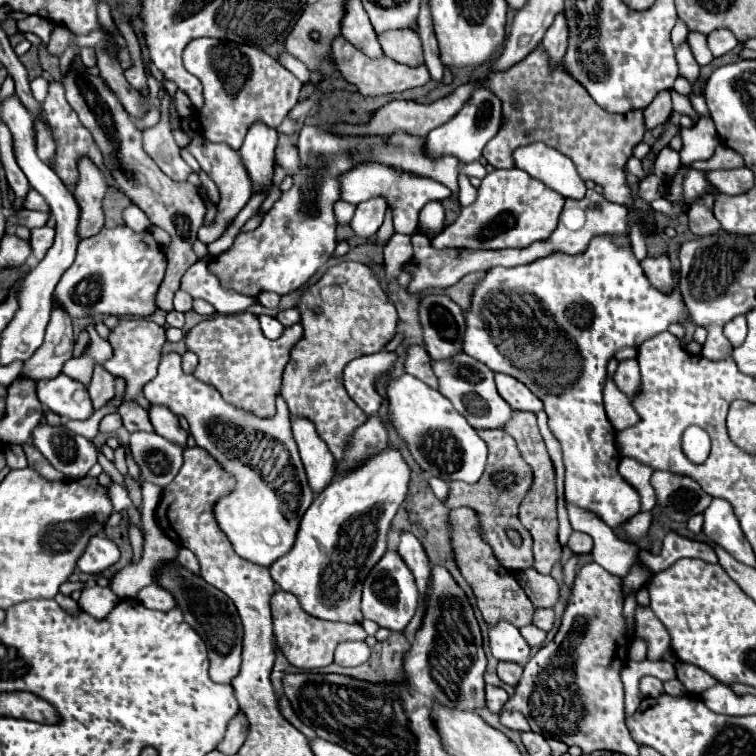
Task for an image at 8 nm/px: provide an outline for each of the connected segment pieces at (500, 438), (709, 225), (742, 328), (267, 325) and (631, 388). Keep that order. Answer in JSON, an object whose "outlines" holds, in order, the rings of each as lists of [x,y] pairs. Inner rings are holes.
{"outlines":[[[[478,430],[478,434],[488,444],[486,470],[484,470],[482,478],[476,484],[462,484],[462,482],[450,484],[450,500],[446,502],[446,506],[448,508],[468,506],[468,508],[474,508],[478,512],[484,540],[492,544],[494,554],[498,554],[498,560],[508,570],[532,568],[534,566],[532,536],[522,526],[522,522],[518,518],[518,506],[524,500],[524,496],[526,496],[526,492],[530,490],[530,484],[532,484],[532,468],[520,456],[520,452],[516,448],[516,442],[504,430]],[[506,528],[516,528],[522,534],[524,544],[520,548],[510,544],[510,540],[506,538]]],[[[704,196],[702,200],[696,200],[694,204],[690,204],[690,210],[688,210],[690,230],[696,236],[708,236],[720,230],[720,222],[714,218],[712,208],[714,208],[712,196]]],[[[736,316],[724,326],[724,336],[730,340],[730,344],[736,348],[746,338],[746,316]]],[[[264,314],[264,316],[258,316],[258,320],[260,320],[260,326],[262,326],[262,330],[264,330],[264,334],[268,338],[278,338],[282,334],[282,330],[284,330],[284,326],[272,316]]],[[[636,360],[620,362],[620,366],[614,374],[614,382],[616,382],[618,390],[624,392],[628,398],[636,398],[642,392],[642,376],[640,376],[638,362]]]]}

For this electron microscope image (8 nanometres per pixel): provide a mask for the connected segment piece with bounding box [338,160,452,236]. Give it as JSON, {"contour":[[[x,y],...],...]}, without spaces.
{"contour":[[[374,160],[368,162],[358,162],[354,168],[342,172],[338,176],[338,184],[340,184],[340,198],[350,202],[350,204],[360,204],[368,198],[374,196],[386,196],[388,204],[393,210],[393,225],[395,233],[408,234],[412,236],[418,228],[418,212],[420,208],[430,202],[430,200],[444,200],[448,198],[452,192],[450,188],[446,188],[444,184],[430,180],[430,178],[422,178],[422,176],[410,176],[410,174],[402,174],[402,176],[394,176],[394,172],[390,172],[388,166],[378,164]]]}

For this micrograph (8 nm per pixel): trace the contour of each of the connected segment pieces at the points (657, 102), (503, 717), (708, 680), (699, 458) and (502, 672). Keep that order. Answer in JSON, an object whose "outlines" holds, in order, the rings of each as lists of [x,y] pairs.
{"outlines":[[[[658,92],[654,96],[654,100],[648,104],[648,108],[644,110],[644,120],[646,120],[646,128],[654,128],[658,124],[664,124],[672,114],[672,100],[670,100],[670,92]]],[[[504,712],[504,714],[500,714],[500,724],[504,724],[510,730],[518,730],[518,732],[530,730],[526,718],[520,712]]],[[[678,662],[676,664],[676,676],[684,684],[686,692],[688,694],[694,694],[694,696],[700,694],[700,688],[712,688],[716,684],[716,680],[710,674],[706,674],[698,666],[684,664],[684,662]]],[[[690,426],[690,428],[684,432],[684,436],[682,436],[682,448],[684,448],[686,456],[688,456],[692,462],[700,464],[700,462],[704,462],[704,460],[708,458],[710,438],[708,438],[708,434],[706,434],[702,428]]],[[[498,662],[498,676],[502,682],[516,686],[520,676],[522,676],[522,666],[518,664],[508,664],[508,662]]]]}

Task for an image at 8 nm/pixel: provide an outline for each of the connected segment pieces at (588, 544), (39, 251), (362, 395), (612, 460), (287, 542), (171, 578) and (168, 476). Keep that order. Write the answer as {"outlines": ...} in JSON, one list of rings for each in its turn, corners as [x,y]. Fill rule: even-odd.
{"outlines":[[[[572,532],[570,540],[568,540],[568,546],[572,548],[572,552],[588,554],[588,552],[592,550],[592,540],[590,540],[590,536],[586,536],[584,532]]],[[[40,226],[40,228],[32,228],[32,254],[36,260],[42,260],[46,256],[46,252],[50,250],[50,246],[54,244],[54,234],[56,230],[50,226]]],[[[382,350],[378,354],[360,356],[344,368],[346,390],[366,416],[372,416],[378,412],[382,404],[382,396],[376,390],[376,380],[382,374],[394,370],[396,358],[398,358],[396,352]]],[[[594,236],[592,242],[588,244],[586,252],[582,254],[566,254],[566,252],[552,252],[544,258],[538,258],[530,264],[524,264],[524,266],[514,266],[514,268],[492,268],[488,270],[488,274],[484,276],[484,280],[478,284],[478,288],[474,290],[474,296],[472,296],[472,308],[470,312],[466,312],[466,336],[464,336],[464,352],[476,360],[480,360],[482,364],[486,364],[490,370],[494,372],[502,372],[502,374],[508,374],[508,376],[514,376],[518,378],[520,382],[524,382],[542,402],[544,402],[544,410],[548,412],[548,426],[552,430],[552,434],[560,440],[562,444],[562,454],[564,454],[564,466],[566,466],[566,488],[564,488],[564,494],[566,494],[566,500],[568,504],[574,504],[578,508],[584,508],[596,516],[600,516],[610,528],[614,526],[620,526],[622,522],[626,522],[628,518],[632,518],[638,510],[640,510],[640,496],[636,490],[632,490],[632,486],[618,474],[618,462],[620,462],[620,456],[618,456],[618,450],[616,450],[616,444],[614,444],[614,436],[616,436],[616,430],[612,428],[612,424],[608,422],[606,418],[606,412],[604,412],[604,406],[602,406],[602,390],[604,390],[604,384],[606,384],[606,366],[610,362],[610,356],[614,356],[620,348],[626,348],[626,346],[634,346],[638,348],[644,340],[668,330],[670,324],[682,324],[686,318],[690,318],[688,314],[688,308],[684,304],[684,298],[680,294],[680,288],[678,288],[678,282],[680,282],[680,272],[674,270],[672,272],[672,278],[674,278],[674,288],[670,294],[662,294],[658,292],[654,286],[650,286],[650,282],[646,280],[642,268],[640,268],[640,262],[638,258],[634,256],[632,252],[632,246],[622,246],[622,244],[616,244],[612,236]]],[[[174,352],[162,356],[158,376],[146,384],[144,396],[150,404],[160,404],[170,408],[174,414],[186,416],[190,424],[190,434],[196,438],[196,444],[208,450],[230,474],[236,476],[238,488],[234,488],[230,496],[218,500],[214,508],[214,516],[220,528],[230,538],[236,554],[260,566],[272,566],[278,558],[288,554],[294,546],[300,518],[312,504],[314,494],[306,482],[286,404],[280,404],[274,418],[258,418],[246,414],[226,404],[220,392],[214,390],[214,386],[204,384],[190,374],[184,374],[180,366],[180,354]],[[274,444],[282,444],[282,448],[288,450],[288,470],[280,472],[280,476],[276,478],[278,484],[282,484],[278,488],[274,480],[268,480],[268,474],[264,474],[264,464],[272,456]]],[[[178,560],[162,564],[156,572],[154,582],[174,596],[176,606],[182,610],[184,620],[206,642],[208,658],[210,658],[210,678],[214,682],[230,684],[230,680],[238,674],[240,652],[242,652],[242,622],[234,608],[234,602],[228,596],[224,596],[224,592],[210,586],[202,576],[184,568]]],[[[134,432],[130,434],[130,448],[136,464],[140,466],[140,478],[146,482],[152,482],[160,488],[166,488],[178,470],[182,468],[182,448],[176,446],[174,442],[166,442],[162,436],[156,432]]]]}

